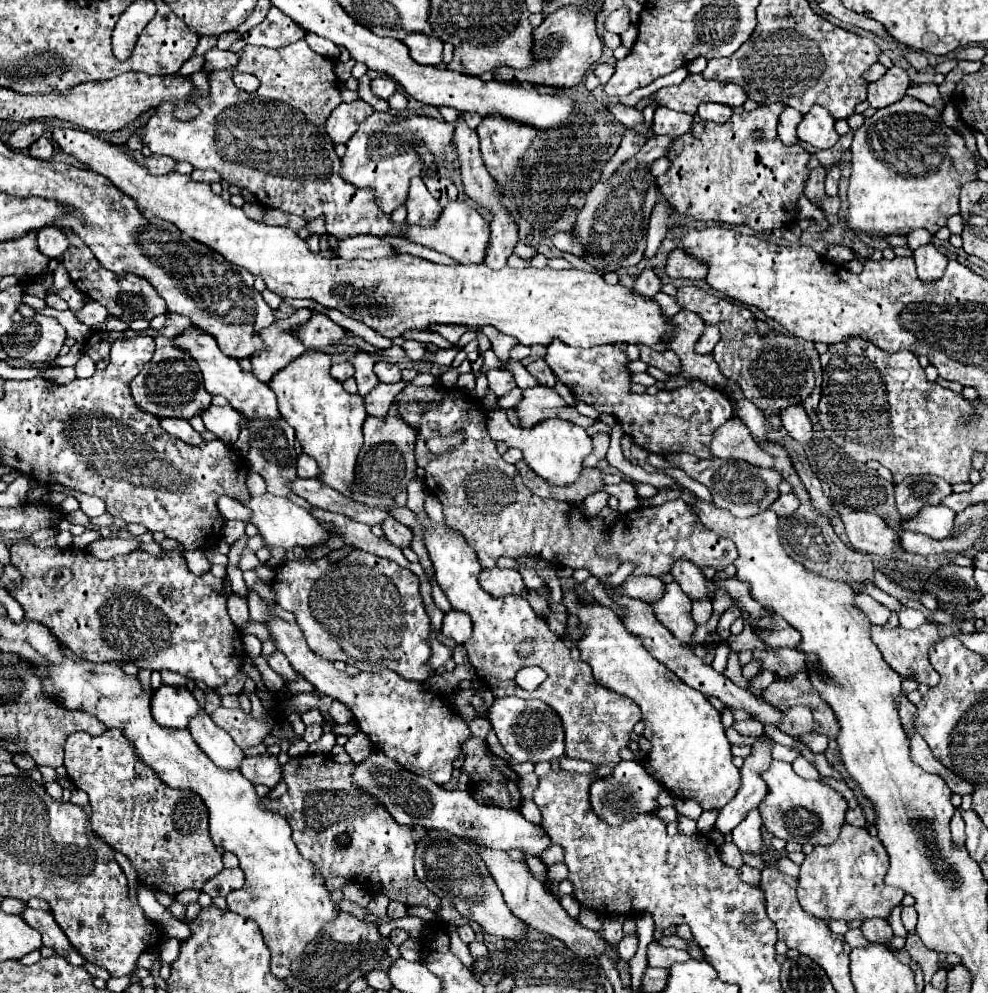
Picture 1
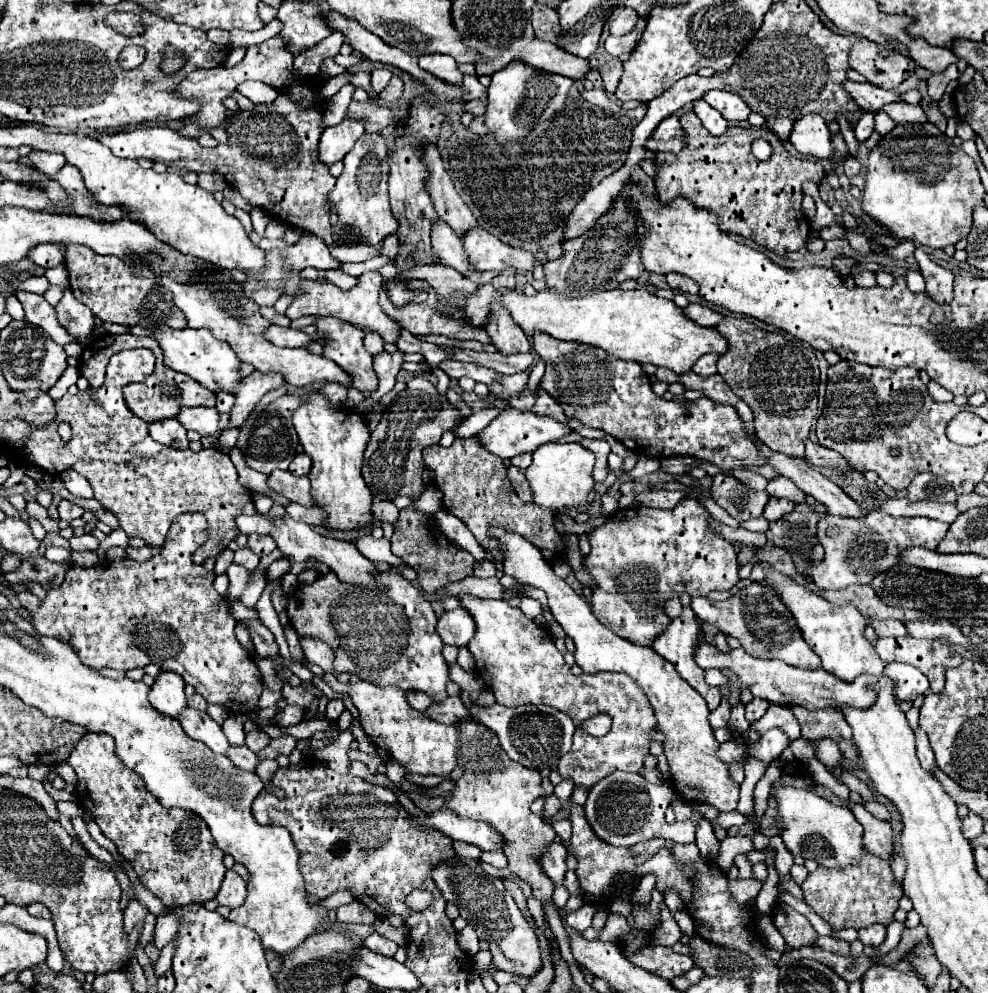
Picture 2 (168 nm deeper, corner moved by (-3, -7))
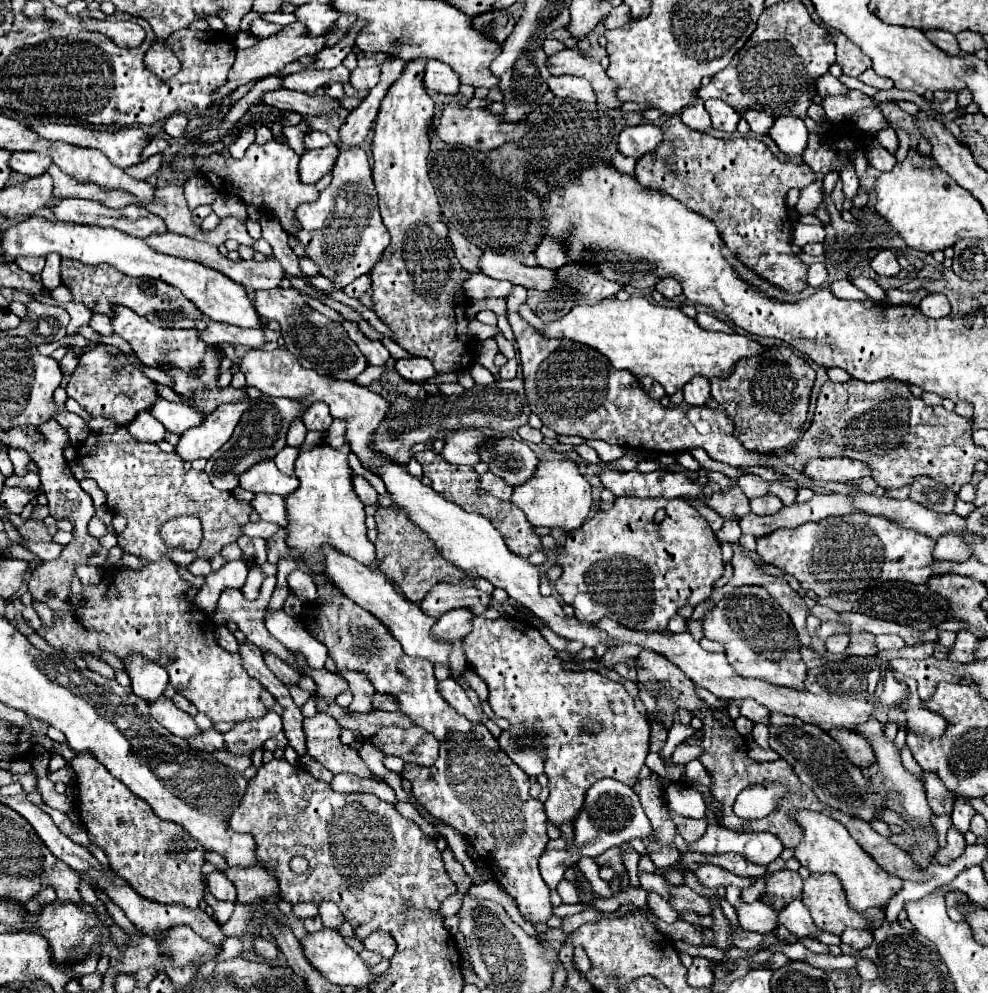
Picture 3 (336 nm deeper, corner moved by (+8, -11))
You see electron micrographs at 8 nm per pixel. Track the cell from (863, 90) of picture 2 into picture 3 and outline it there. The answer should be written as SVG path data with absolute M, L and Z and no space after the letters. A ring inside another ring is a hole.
M829 72L825 76L821 76L821 80L817 80L817 92L819 96L827 96L827 94L845 94L847 88L837 80L833 78Z

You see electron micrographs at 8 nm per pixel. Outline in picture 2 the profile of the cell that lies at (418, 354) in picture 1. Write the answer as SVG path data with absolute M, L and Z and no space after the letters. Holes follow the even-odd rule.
M399 350L394 353L382 352L374 356L374 372L378 374L378 380L380 380L378 390L372 394L374 400L380 400L386 392L394 388L396 374L400 372L402 364L404 364L404 354Z

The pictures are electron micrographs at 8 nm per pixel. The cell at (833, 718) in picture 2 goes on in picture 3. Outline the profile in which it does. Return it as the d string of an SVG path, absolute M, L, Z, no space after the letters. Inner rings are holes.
M833 728L829 734L839 742L843 752L855 766L869 768L875 762L873 748L869 748L869 742L863 736L857 736L851 730L843 730L843 728Z

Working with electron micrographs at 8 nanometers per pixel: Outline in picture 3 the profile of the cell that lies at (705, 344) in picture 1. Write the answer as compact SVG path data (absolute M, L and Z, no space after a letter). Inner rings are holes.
M695 376L689 384L683 388L685 402L691 406L705 406L705 402L711 398L709 394L709 380L703 376Z

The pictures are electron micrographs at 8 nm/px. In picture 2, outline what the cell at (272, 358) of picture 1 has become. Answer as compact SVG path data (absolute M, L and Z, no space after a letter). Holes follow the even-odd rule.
M252 372L250 376L246 376L236 392L236 404L230 412L230 426L242 426L242 422L248 418L248 414L252 412L252 408L256 406L256 402L268 394L270 390L280 388L282 384L286 384L284 376L280 374L264 374L264 372Z

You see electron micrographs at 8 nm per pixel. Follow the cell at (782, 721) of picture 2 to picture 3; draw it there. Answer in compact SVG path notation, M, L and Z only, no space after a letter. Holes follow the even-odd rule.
M739 700L735 704L739 704L741 716L749 718L751 722L761 722L761 724L769 722L769 710L765 706L761 706L761 704L757 704L755 700Z

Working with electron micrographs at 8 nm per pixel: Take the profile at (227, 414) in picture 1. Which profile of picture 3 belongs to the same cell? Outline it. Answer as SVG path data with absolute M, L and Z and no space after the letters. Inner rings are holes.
M157 400L153 408L149 410L169 432L183 434L189 428L195 428L203 422L203 414L197 412L195 408L189 408L185 404L169 402L169 400Z

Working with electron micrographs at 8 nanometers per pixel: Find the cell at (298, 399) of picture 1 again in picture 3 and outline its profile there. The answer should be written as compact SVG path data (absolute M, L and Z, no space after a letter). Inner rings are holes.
M327 444L313 446L309 452L301 452L295 462L295 478L299 480L299 488L285 496L285 508L289 512L287 546L299 552L299 560L307 564L313 574L319 574L329 582L325 574L325 554L321 552L323 544L333 546L341 554L347 554L359 560L365 566L371 566L375 560L375 546L367 540L365 526L365 510L361 500L351 486L351 468L347 464L349 444L335 450Z

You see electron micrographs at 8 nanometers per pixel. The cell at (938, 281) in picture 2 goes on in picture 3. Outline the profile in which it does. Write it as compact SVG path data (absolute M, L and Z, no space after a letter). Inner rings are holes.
M929 294L921 300L919 310L929 318L941 318L951 314L951 304L943 294Z

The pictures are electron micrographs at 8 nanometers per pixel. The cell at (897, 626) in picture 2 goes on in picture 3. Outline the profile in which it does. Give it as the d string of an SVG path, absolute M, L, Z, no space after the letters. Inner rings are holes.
M877 636L879 650L901 650L903 646L905 640L901 640L901 636Z

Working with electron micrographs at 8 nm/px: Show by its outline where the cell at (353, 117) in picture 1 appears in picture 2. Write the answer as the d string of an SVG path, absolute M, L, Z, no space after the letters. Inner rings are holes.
M344 118L340 124L324 130L320 138L320 160L324 164L334 164L342 160L364 134L364 120Z

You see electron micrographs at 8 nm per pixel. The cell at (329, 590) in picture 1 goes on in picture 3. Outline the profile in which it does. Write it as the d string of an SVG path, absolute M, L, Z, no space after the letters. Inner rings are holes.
M335 592L331 602L319 604L319 600L317 600L317 604L313 608L319 612L315 618L315 622L319 624L317 638L327 646L337 668L365 672L377 692L391 694L399 704L399 712L413 718L415 726L425 728L441 742L439 758L435 760L433 766L429 766L429 768L421 768L415 764L403 766L401 776L413 784L411 794L415 796L415 800L419 804L423 804L431 816L457 828L467 838L467 842L475 848L475 852L485 856L495 880L507 890L507 894L511 894L515 898L525 920L529 920L533 924L535 922L545 924L547 918L551 916L551 900L549 900L549 888L539 874L537 862L549 842L547 816L545 816L543 804L539 800L531 798L531 794L529 794L529 776L517 764L513 764L513 760L509 760L509 756L505 756L505 752L501 752L497 740L483 724L473 724L473 722L465 720L465 716L453 712L453 708L441 698L441 694L437 690L437 680L433 676L433 664L429 664L429 660L425 660L425 658L407 656L403 652L401 644L389 634L389 630L373 614L369 614L367 610L361 610L355 602L351 602L347 596L339 594L339 592Z

